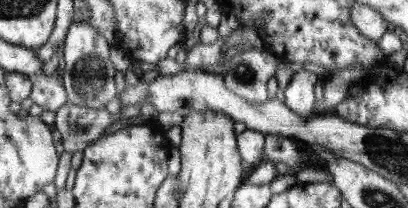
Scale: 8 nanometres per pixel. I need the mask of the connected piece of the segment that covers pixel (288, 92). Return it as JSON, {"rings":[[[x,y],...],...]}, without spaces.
{"rings":[[[312,71],[294,72],[292,80],[284,90],[284,96],[286,96],[284,105],[298,117],[304,116],[304,119],[308,119],[308,116],[313,116],[314,86],[319,79],[320,77]]]}

